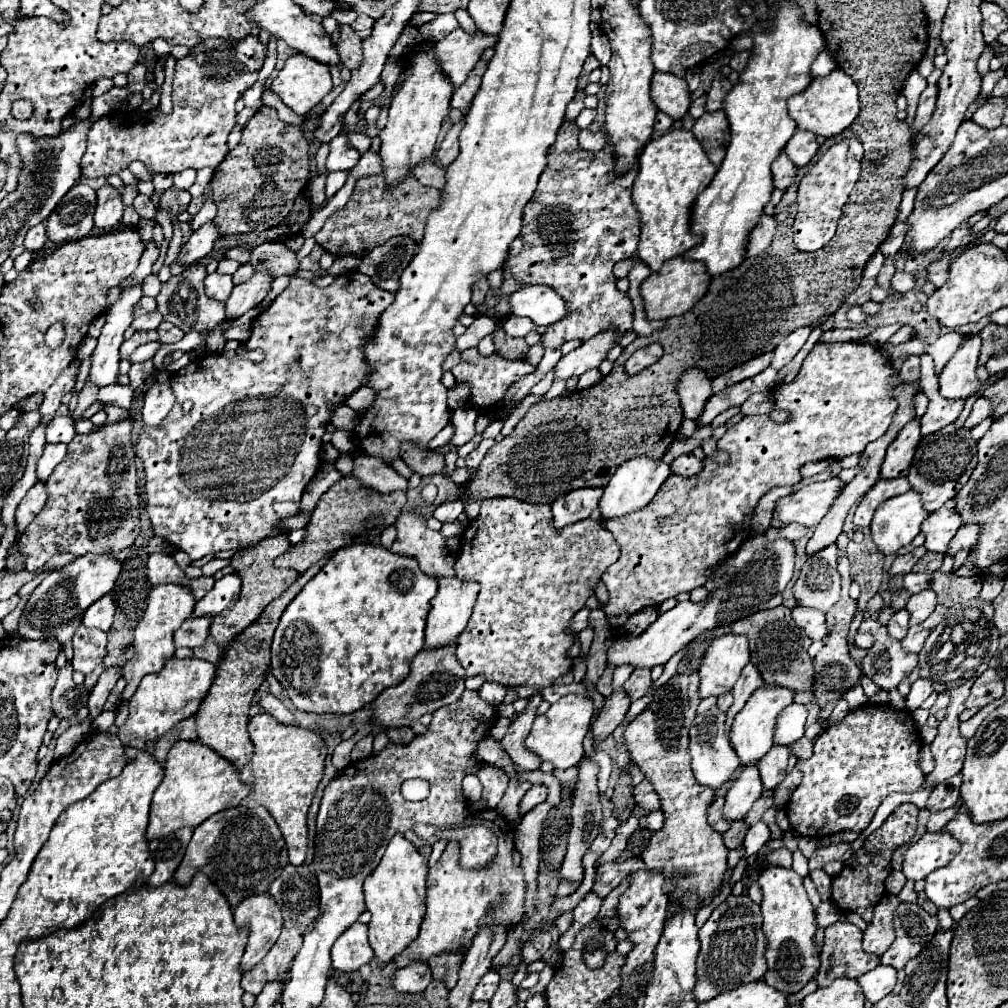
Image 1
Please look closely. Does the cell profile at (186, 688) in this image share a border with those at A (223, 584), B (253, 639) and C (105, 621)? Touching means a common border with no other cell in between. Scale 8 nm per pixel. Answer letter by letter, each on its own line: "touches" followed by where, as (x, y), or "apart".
A: apart
B: touches (208, 692)
C: apart

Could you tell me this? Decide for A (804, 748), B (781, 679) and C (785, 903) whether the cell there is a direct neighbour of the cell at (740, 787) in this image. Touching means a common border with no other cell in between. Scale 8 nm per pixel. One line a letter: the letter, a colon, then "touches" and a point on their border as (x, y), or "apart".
A: apart
B: apart
C: apart

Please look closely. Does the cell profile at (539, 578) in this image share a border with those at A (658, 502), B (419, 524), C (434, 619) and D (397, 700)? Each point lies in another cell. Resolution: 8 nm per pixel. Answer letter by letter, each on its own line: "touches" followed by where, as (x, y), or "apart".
A: touches (616, 543)
B: touches (454, 567)
C: touches (475, 601)
D: touches (457, 659)

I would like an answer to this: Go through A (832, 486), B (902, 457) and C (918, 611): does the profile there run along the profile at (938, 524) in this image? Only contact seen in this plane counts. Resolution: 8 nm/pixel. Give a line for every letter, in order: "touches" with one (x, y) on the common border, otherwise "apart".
A: apart
B: apart
C: apart

